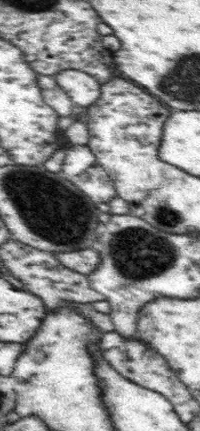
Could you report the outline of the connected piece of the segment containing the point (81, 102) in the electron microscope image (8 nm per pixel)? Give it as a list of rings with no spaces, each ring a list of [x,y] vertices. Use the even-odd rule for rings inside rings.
[[[66,69],[53,77],[76,107],[86,110],[100,98],[101,84],[83,71]]]

